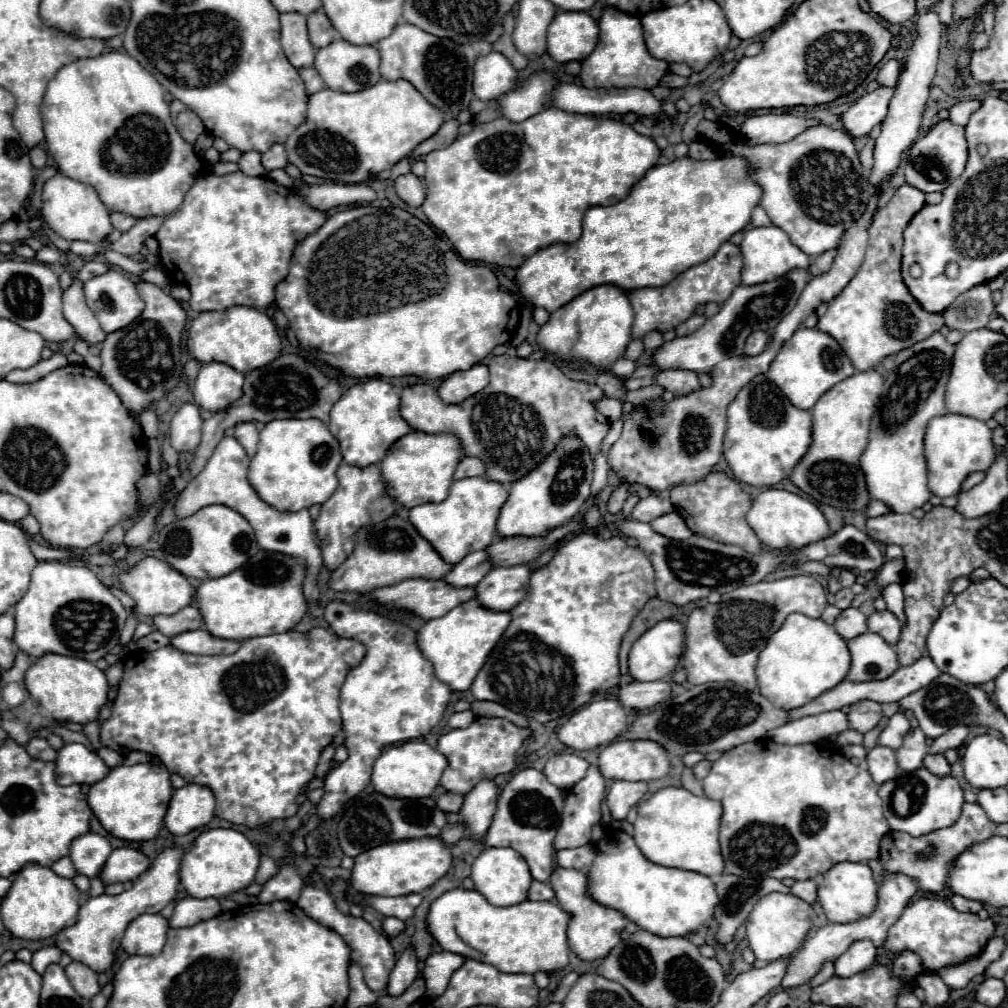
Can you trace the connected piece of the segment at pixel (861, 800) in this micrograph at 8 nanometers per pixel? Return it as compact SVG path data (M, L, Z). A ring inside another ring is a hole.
M768 738L756 740L756 742L748 742L748 744L740 744L740 746L732 748L732 750L728 750L728 752L724 752L722 758L718 758L712 764L710 774L702 780L702 784L704 784L706 796L708 798L714 798L714 800L720 800L722 806L724 806L722 824L720 824L720 848L722 848L726 872L728 874L742 876L742 878L776 878L776 880L792 878L792 880L810 880L810 878L816 878L816 876L824 874L834 864L844 862L844 860L848 860L848 862L864 862L864 860L878 858L880 840L882 840L882 836L886 832L890 832L888 822L884 818L884 806L882 806L880 796L878 796L878 784L872 780L870 772L866 768L854 766L838 750L824 748L824 746L818 746L818 744L786 746L786 744L776 744L776 742L768 740Z

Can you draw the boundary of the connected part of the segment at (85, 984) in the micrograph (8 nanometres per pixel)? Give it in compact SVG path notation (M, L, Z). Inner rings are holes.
M70 962L66 966L66 976L70 980L70 984L74 986L74 990L90 1000L92 996L96 996L100 992L100 984L98 984L98 974L94 970L90 970L86 964L82 962Z

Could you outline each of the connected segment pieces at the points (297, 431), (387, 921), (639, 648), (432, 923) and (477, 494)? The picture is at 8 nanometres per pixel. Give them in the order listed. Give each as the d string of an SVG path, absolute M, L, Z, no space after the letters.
M272 420L260 432L256 456L250 460L248 480L270 506L286 510L302 510L312 504L324 504L338 488L336 470L342 462L338 440L330 434L322 420Z
M384 918L382 930L384 930L384 934L386 934L388 938L394 938L394 936L398 936L398 934L404 930L404 922L398 920L398 918Z
M662 620L646 630L628 654L630 676L638 682L662 680L676 670L684 642L684 628L676 620Z
M454 888L430 904L426 928L446 952L492 964L500 972L536 974L568 966L568 920L570 916L554 902L524 900L520 904L500 908L492 906L476 890Z
M476 476L476 478L462 478L454 480L450 486L450 494L444 502L438 504L420 504L410 510L410 522L438 548L444 560L450 564L460 562L466 554L484 550L492 544L496 536L496 520L500 514L502 504L508 498L508 490L504 484Z

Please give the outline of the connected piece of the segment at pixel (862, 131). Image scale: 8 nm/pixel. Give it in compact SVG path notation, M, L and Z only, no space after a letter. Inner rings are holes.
M876 88L862 98L858 98L852 106L848 106L840 114L840 122L844 130L852 136L866 136L874 126L878 126L886 118L886 108L890 102L892 88Z

